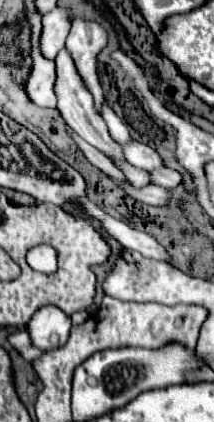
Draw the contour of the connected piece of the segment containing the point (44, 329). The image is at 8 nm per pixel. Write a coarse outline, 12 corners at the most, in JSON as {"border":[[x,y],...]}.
{"border":[[45,305],[27,323],[31,345],[63,347],[71,319]]}

